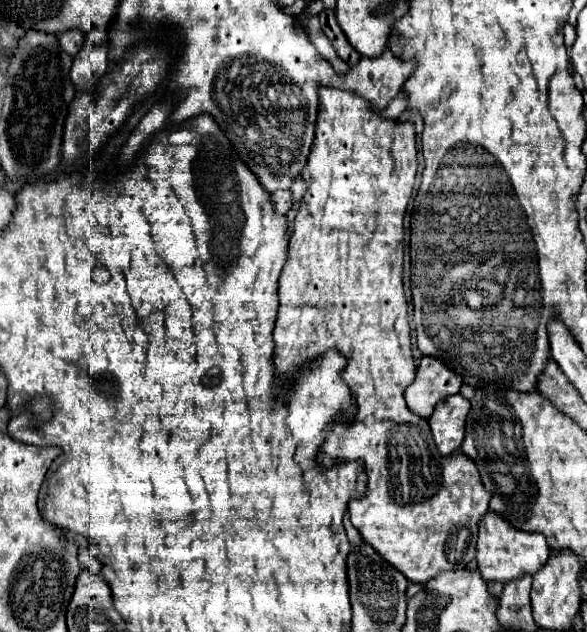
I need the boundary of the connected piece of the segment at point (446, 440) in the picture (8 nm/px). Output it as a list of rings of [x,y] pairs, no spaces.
[[[451,395],[439,401],[433,415],[429,417],[429,427],[441,455],[451,455],[461,447],[469,407],[471,405],[463,395]]]

